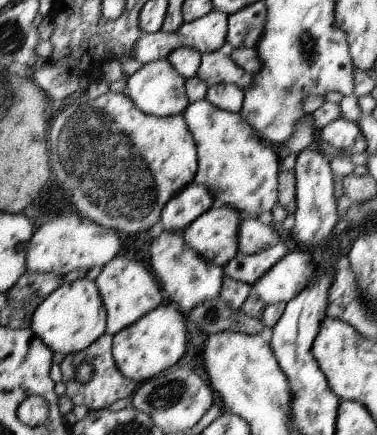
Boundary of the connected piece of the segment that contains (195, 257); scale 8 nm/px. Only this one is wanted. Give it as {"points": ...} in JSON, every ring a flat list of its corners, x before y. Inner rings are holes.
{"points":[[164,230,154,238,152,248,150,248,150,260,162,292,168,294,165,300,170,298,172,302,176,302,184,314,188,314,194,306,206,300,216,299,220,294,225,270,221,266,209,263,192,248,188,248,184,240,184,230,170,232]]}

